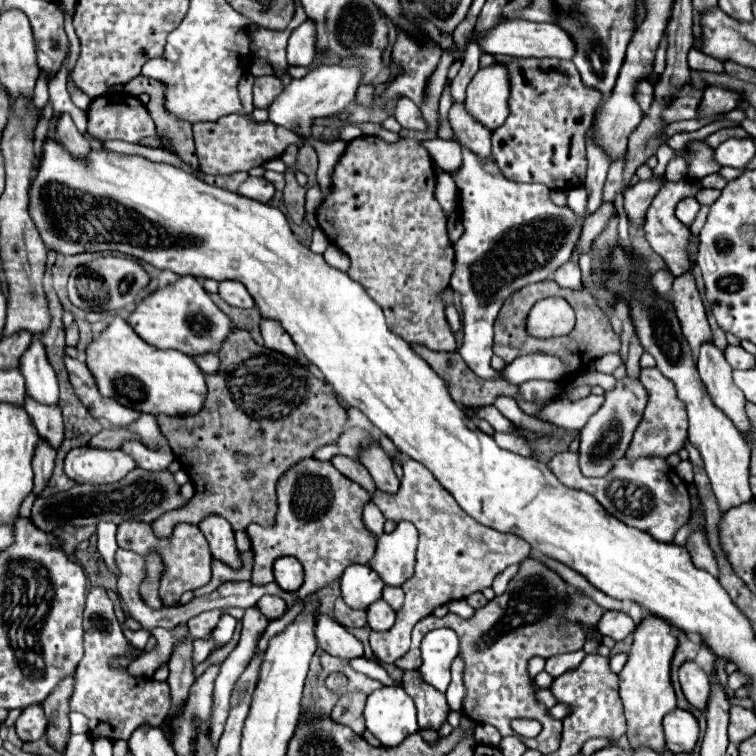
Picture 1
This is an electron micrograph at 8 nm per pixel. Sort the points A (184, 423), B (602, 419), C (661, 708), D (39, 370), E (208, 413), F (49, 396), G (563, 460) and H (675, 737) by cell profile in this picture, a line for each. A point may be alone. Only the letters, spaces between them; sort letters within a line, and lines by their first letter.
A E
B
C
D F
G
H

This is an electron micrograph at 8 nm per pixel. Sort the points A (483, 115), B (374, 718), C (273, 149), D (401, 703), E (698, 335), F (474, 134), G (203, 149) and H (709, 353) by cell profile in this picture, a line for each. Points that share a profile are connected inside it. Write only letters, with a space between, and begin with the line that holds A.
A
B D
C G
E
F
H

